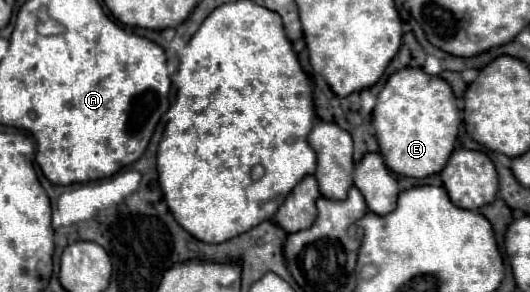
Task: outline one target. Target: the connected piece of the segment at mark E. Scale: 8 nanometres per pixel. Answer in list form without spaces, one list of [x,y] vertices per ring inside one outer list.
[[[402,68],[394,72],[378,94],[372,126],[380,144],[380,154],[394,174],[426,178],[438,174],[454,150],[460,116],[450,84],[438,76],[428,76],[422,68]]]

